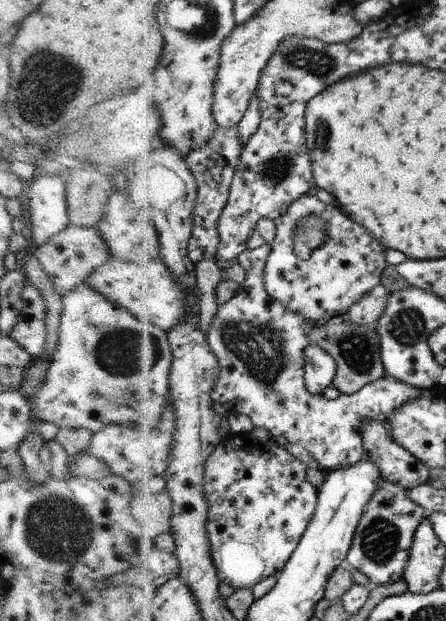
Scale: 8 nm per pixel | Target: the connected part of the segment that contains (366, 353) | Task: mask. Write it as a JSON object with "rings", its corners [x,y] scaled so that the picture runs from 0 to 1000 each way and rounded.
{"rings":[[[758,514],[744,515],[729,525],[706,525],[693,531],[697,548],[724,557],[756,580],[758,605],[749,622],[765,634],[796,636],[818,626],[818,622],[854,614],[865,605],[868,594],[857,580],[859,557],[845,527],[845,522],[791,522]]]}

